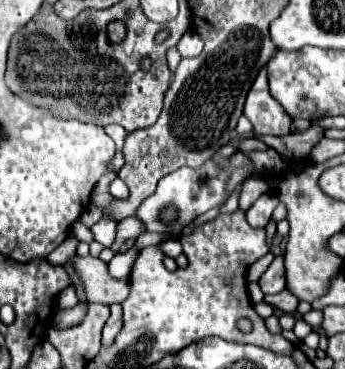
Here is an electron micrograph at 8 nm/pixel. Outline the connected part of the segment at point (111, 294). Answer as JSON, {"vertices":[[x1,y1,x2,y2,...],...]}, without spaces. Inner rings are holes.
{"vertices":[[71,257,73,267,85,289,87,301,93,303,121,303,125,295,129,295,129,281,127,279,111,279,107,275,107,263,98,257]]}

